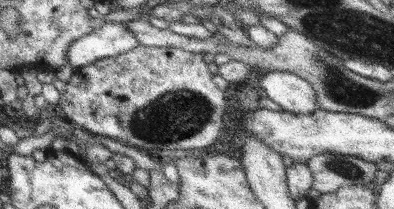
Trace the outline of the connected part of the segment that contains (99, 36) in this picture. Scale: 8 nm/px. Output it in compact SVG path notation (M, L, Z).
M105 22L102 27L94 28L91 33L80 37L69 47L69 63L73 68L81 68L107 57L116 57L133 49L138 43L123 22Z

